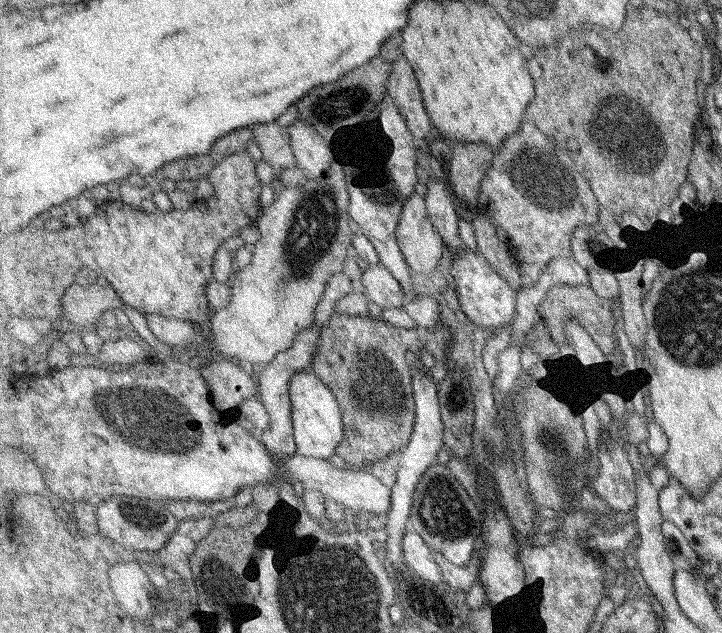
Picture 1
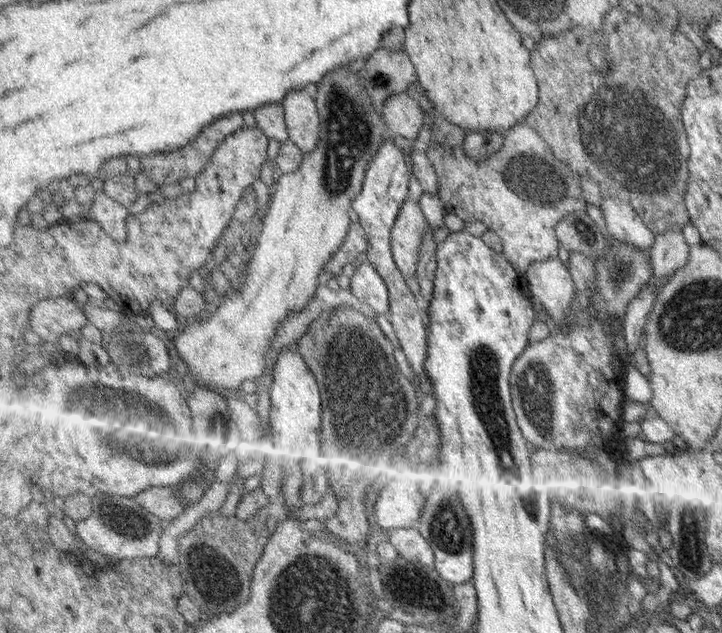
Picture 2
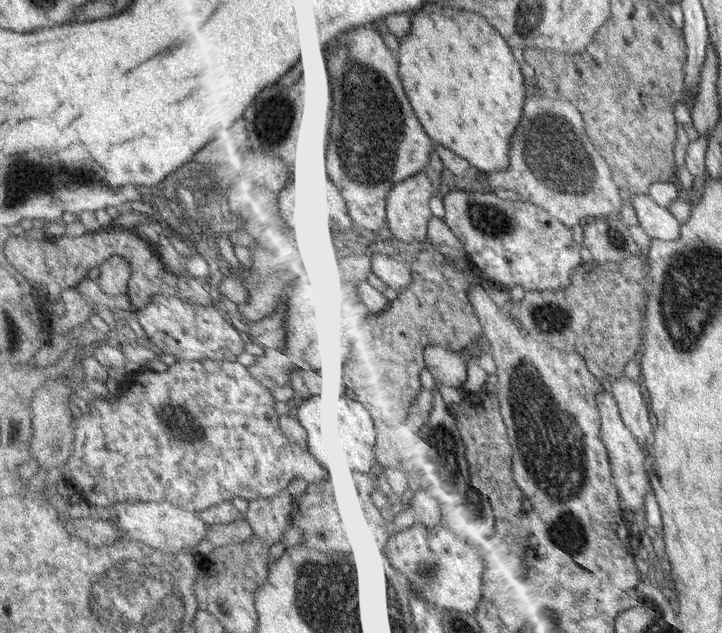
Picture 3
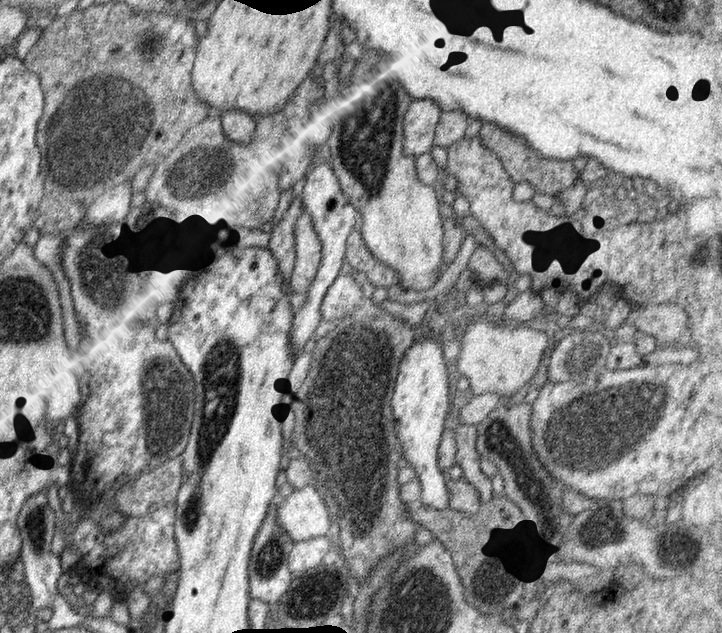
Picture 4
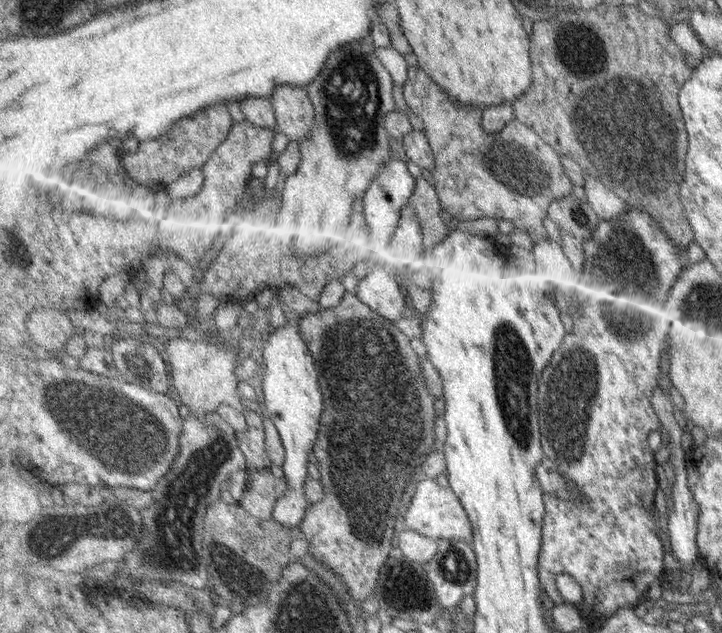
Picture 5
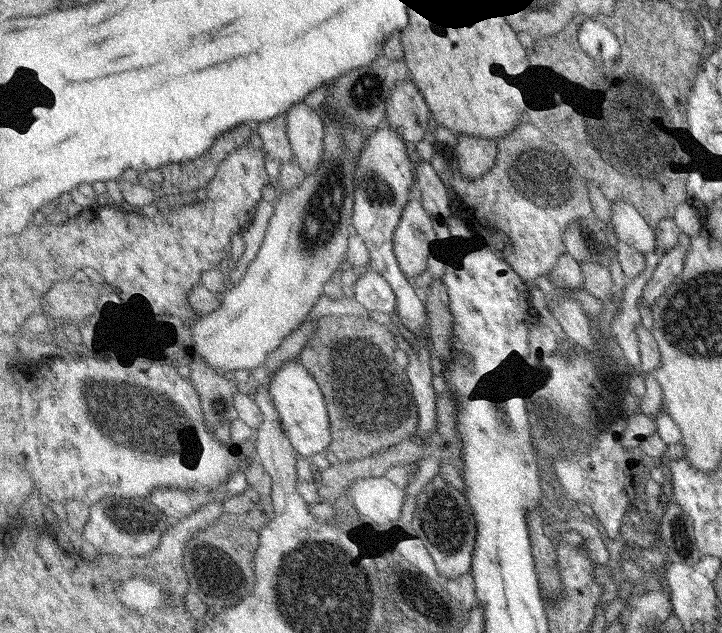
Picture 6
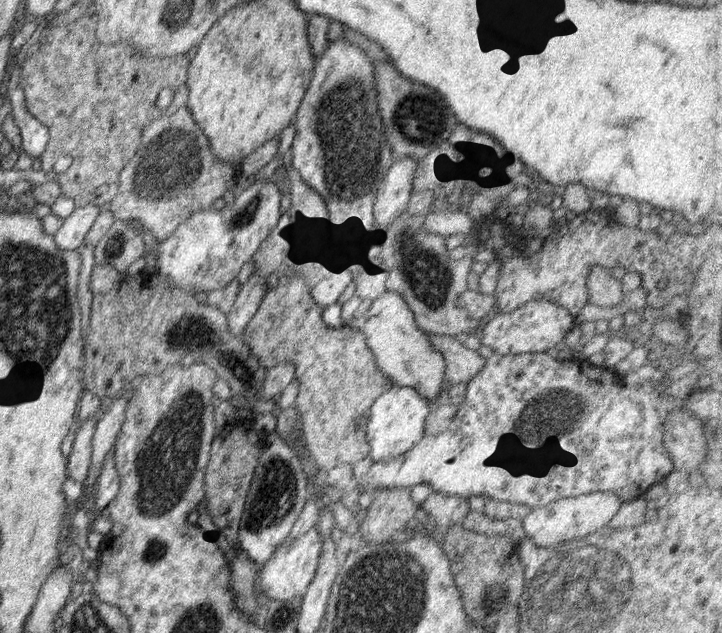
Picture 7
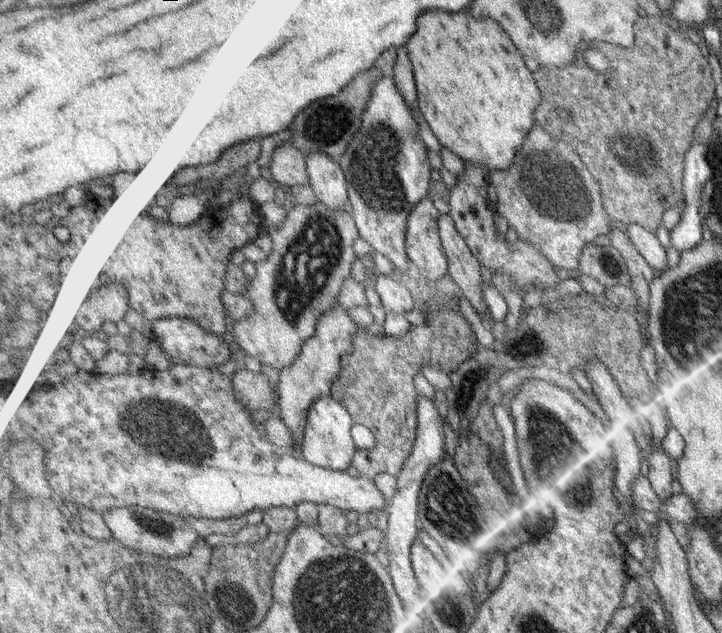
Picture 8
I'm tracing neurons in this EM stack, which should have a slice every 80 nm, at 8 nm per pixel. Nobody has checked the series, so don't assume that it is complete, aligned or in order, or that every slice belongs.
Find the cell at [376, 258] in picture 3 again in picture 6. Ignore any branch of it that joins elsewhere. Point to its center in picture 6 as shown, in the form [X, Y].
[372, 290]

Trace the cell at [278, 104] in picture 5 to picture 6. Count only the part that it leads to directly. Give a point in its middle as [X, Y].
[307, 131]

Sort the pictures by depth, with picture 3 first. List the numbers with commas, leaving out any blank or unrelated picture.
3, 7, 8, 1, 6, 2, 4, 5

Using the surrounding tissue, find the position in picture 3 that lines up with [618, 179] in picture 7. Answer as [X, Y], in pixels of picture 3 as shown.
[95, 192]

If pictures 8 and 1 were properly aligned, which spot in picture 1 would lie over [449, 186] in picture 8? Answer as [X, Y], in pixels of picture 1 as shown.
[443, 176]

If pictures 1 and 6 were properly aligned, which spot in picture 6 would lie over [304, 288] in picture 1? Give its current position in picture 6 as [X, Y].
[298, 295]

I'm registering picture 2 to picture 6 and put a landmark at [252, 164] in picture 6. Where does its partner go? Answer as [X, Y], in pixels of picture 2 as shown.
[248, 152]

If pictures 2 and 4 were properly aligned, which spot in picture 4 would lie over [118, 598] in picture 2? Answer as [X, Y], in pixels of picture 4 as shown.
[588, 606]

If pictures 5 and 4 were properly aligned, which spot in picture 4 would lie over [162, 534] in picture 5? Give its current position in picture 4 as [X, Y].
[560, 539]

